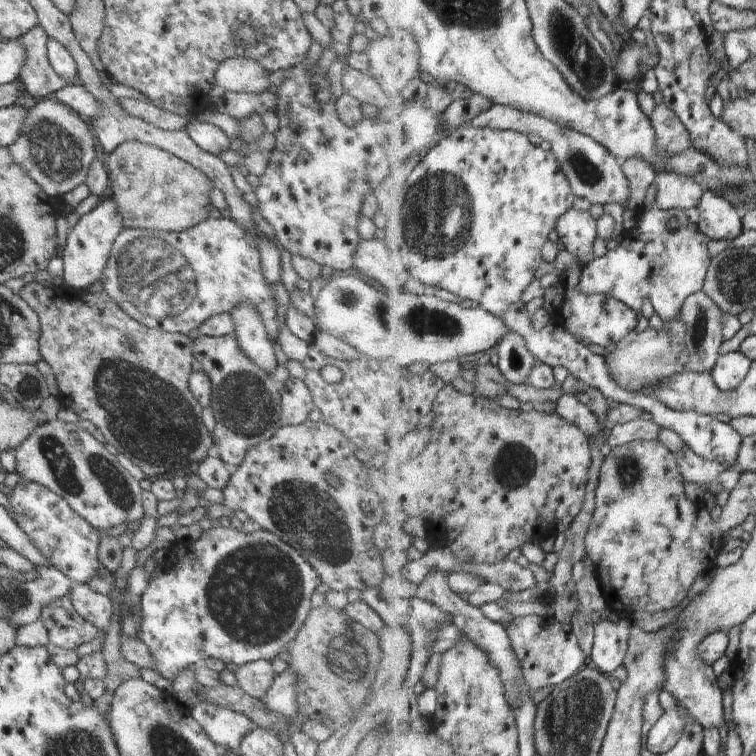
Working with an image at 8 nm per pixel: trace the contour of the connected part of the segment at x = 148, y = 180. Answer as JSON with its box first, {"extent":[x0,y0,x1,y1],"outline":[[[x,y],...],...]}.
{"extent":[106,140,213,232],"outline":[[[134,140],[124,142],[110,154],[106,163],[109,178],[109,197],[116,202],[123,229],[146,229],[162,232],[184,232],[192,226],[209,219],[213,209],[210,204],[210,190],[213,184],[206,174],[177,158],[174,154],[156,146]]]}

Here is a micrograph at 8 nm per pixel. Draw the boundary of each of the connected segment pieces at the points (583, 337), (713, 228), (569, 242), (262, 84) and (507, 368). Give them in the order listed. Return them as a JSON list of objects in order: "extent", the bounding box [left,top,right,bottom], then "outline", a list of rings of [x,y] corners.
[{"extent":[558,282,641,349],"outline":[[[566,282],[561,283],[564,290],[567,292],[567,303],[558,304],[563,307],[566,316],[564,326],[567,328],[578,341],[585,345],[598,345],[606,349],[611,349],[612,346],[618,346],[624,338],[628,338],[638,328],[641,315],[636,313],[627,303],[610,296],[610,294],[584,294],[584,290],[580,290],[579,284],[576,286],[568,286]]]},{"extent":[696,191,743,240],"outline":[[[706,191],[696,210],[699,228],[709,239],[736,240],[742,232],[743,211],[724,196]]]},{"extent":[557,210,600,266],"outline":[[[570,210],[560,218],[557,232],[566,250],[575,255],[582,266],[591,264],[596,259],[594,242],[600,236],[599,225],[590,210]]]},{"extent":[214,56,270,95],"outline":[[[240,56],[228,59],[216,68],[214,84],[224,88],[226,92],[259,95],[270,86],[268,74],[256,60]]]},{"extent":[499,330,534,384],"outline":[[[514,330],[499,345],[499,368],[508,378],[509,383],[527,384],[530,379],[534,356],[528,349],[526,338]]]}]

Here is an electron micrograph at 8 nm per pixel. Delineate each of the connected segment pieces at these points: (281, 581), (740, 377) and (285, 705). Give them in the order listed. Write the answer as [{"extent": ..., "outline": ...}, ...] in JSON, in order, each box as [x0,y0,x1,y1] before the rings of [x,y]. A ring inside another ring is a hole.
[{"extent":[138,524,321,682],"outline":[[[238,524],[230,528],[211,528],[178,552],[177,562],[169,572],[149,579],[140,600],[142,618],[138,638],[150,650],[154,670],[171,682],[180,670],[208,658],[236,666],[274,659],[292,643],[304,625],[313,610],[312,594],[321,583],[316,570],[300,552],[270,532],[259,529],[246,534]]]},{"extent":[714,349,754,392],"outline":[[[739,349],[737,352],[724,354],[714,368],[716,385],[724,392],[736,390],[748,378],[754,368],[754,361],[745,356]]]},{"extent":[260,668,298,719],"outline":[[[290,668],[274,676],[274,685],[260,698],[268,712],[276,712],[284,717],[294,719],[298,715],[296,708],[296,678]]]}]

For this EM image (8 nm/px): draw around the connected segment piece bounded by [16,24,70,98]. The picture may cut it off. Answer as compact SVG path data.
M40 24L16 38L16 42L26 48L26 60L22 64L18 79L22 82L24 91L34 98L49 98L58 90L70 86L49 64L46 51L48 38Z

